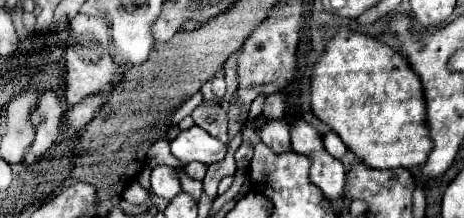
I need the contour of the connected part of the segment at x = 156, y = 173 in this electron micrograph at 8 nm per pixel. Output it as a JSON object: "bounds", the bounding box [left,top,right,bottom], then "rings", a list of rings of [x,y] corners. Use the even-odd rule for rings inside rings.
{"bounds":[151,166,181,200],"rings":[[[155,166],[151,170],[151,192],[165,200],[171,200],[177,192],[181,192],[179,178],[175,168],[171,166]]]}

